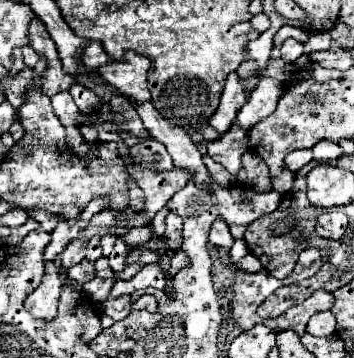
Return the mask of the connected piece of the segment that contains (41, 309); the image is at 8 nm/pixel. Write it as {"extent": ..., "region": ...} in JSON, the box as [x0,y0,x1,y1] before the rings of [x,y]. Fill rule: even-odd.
{"extent":[25,262,63,320],"region":[[[47,262],[45,264],[45,276],[43,276],[41,284],[25,300],[27,312],[41,316],[45,320],[55,318],[61,286],[63,286],[63,282],[59,278],[59,270],[57,270],[55,262]]]}

